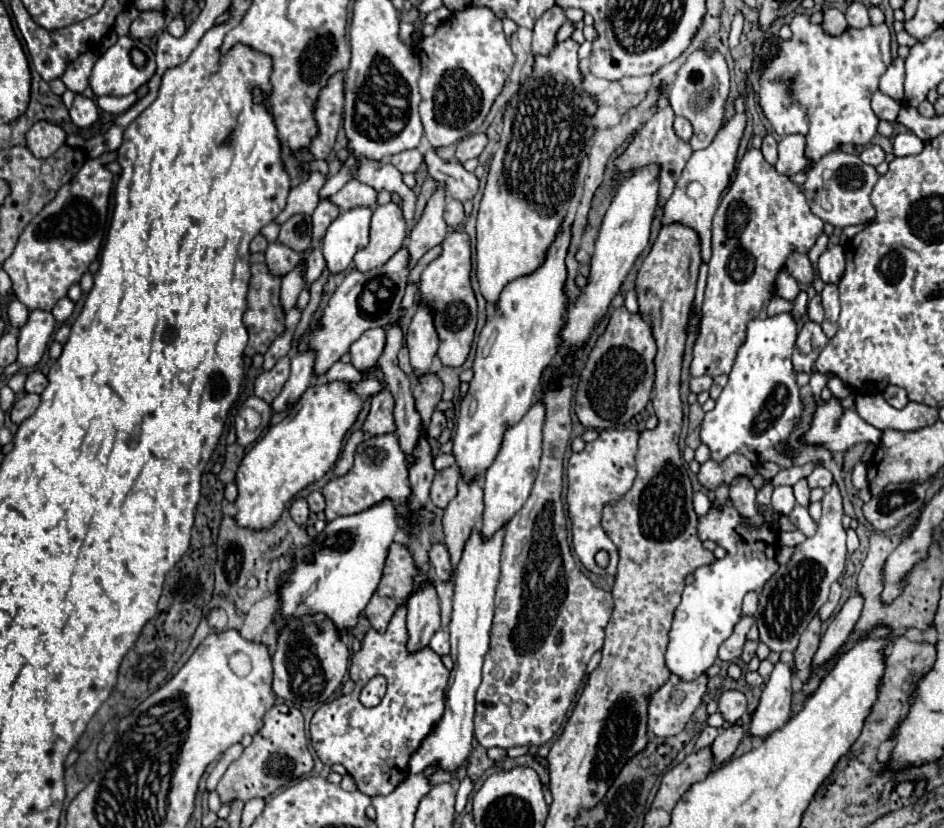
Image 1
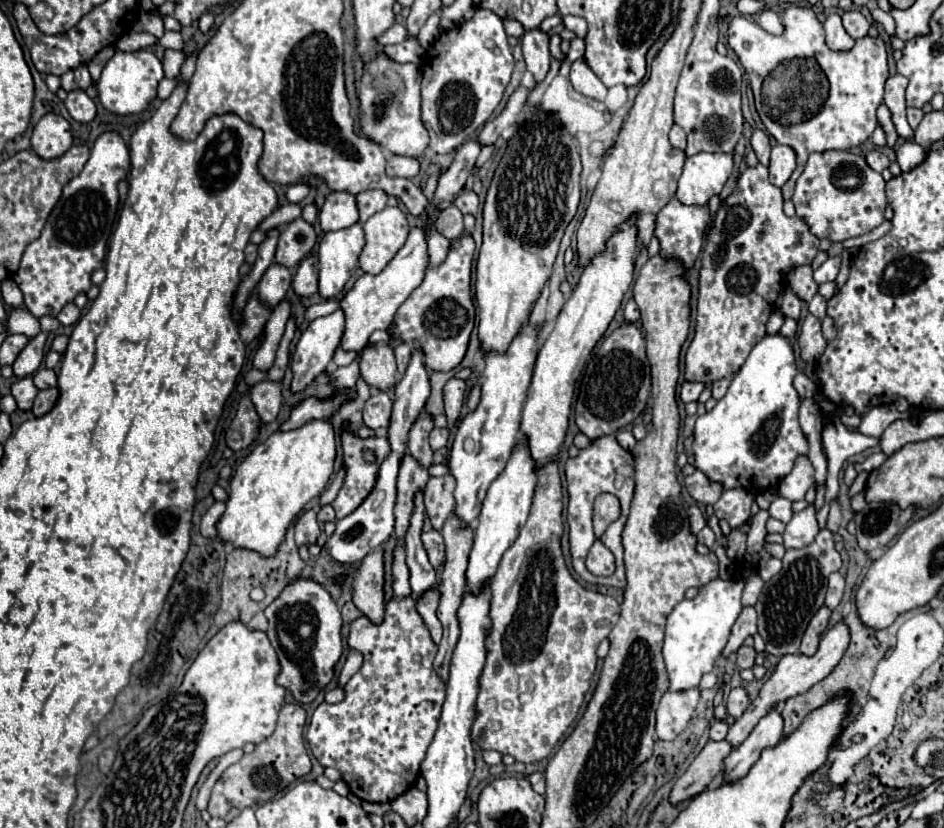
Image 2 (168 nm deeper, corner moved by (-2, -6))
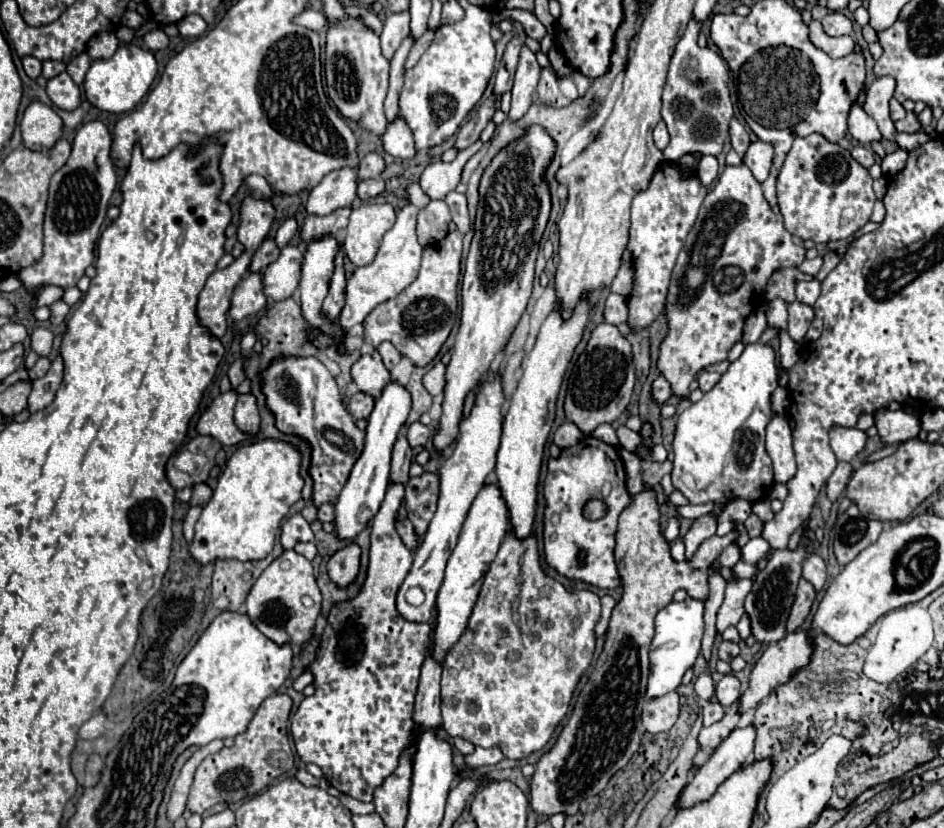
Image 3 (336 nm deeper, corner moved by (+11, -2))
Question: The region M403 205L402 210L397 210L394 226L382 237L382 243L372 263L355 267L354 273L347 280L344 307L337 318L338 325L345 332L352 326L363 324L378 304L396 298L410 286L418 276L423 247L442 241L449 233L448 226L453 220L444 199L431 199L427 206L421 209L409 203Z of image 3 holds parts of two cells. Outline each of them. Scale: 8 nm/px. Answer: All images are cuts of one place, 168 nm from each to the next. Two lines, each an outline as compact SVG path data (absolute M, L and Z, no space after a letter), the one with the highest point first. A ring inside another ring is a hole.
M431 199L427 206L419 209L417 215L416 232L420 245L425 247L442 241L449 233L448 226L451 222L450 209L444 199Z
M404 203L402 210L398 208L394 226L384 234L382 243L372 263L363 267L355 267L354 273L347 280L345 289L345 303L337 323L343 331L352 326L363 324L368 314L382 302L396 298L405 288L417 278L421 265L423 246L418 240L416 226L419 209Z

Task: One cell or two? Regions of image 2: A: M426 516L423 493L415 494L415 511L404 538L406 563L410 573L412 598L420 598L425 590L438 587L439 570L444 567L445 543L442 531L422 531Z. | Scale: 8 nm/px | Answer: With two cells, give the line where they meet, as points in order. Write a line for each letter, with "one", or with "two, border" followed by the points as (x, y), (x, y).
A: two, border (421, 530), (420, 541), (422, 547), (426, 552), (428, 561), (438, 570)

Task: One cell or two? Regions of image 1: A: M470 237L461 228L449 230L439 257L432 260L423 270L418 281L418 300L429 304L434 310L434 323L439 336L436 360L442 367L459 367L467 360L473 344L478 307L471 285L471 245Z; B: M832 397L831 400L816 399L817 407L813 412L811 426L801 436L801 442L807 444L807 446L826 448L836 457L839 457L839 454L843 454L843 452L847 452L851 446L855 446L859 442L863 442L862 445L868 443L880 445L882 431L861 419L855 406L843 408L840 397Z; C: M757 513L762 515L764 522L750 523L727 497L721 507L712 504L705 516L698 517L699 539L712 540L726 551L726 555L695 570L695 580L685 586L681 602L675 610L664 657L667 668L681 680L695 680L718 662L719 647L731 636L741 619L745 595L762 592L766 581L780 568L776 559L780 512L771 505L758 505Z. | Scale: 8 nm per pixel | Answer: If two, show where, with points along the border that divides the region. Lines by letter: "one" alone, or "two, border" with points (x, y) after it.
A: one
B: one
C: one

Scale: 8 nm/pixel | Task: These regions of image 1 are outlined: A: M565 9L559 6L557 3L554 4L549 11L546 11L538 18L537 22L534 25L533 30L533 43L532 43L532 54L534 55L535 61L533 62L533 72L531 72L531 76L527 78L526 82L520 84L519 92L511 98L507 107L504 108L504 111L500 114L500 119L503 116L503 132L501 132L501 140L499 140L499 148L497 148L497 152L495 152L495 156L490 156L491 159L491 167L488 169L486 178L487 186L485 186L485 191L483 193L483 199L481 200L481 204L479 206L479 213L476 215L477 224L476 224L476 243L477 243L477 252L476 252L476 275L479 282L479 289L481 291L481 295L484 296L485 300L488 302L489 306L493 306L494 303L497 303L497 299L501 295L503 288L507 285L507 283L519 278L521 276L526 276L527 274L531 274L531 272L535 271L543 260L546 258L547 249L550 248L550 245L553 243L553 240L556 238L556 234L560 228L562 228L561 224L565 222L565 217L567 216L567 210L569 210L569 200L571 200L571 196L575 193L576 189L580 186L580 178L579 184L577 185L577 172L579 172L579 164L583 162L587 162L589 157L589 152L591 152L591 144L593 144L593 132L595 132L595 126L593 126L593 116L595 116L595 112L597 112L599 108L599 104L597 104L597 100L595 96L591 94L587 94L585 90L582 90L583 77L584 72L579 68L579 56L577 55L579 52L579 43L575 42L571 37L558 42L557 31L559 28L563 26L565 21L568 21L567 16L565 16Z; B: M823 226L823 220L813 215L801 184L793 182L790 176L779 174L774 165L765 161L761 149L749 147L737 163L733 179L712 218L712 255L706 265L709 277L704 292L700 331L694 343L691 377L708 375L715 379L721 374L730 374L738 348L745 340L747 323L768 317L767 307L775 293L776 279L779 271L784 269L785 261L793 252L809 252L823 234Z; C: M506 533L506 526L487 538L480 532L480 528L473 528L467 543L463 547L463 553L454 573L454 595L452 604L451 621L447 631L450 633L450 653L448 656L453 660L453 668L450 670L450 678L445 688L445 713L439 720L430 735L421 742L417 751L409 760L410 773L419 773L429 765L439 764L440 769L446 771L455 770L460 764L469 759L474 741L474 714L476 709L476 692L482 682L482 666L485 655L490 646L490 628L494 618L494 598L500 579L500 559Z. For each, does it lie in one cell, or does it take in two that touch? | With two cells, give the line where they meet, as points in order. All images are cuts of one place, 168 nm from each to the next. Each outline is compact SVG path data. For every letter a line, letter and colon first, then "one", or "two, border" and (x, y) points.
A: two, border (557, 42), (548, 53), (534, 55)
B: one
C: one

